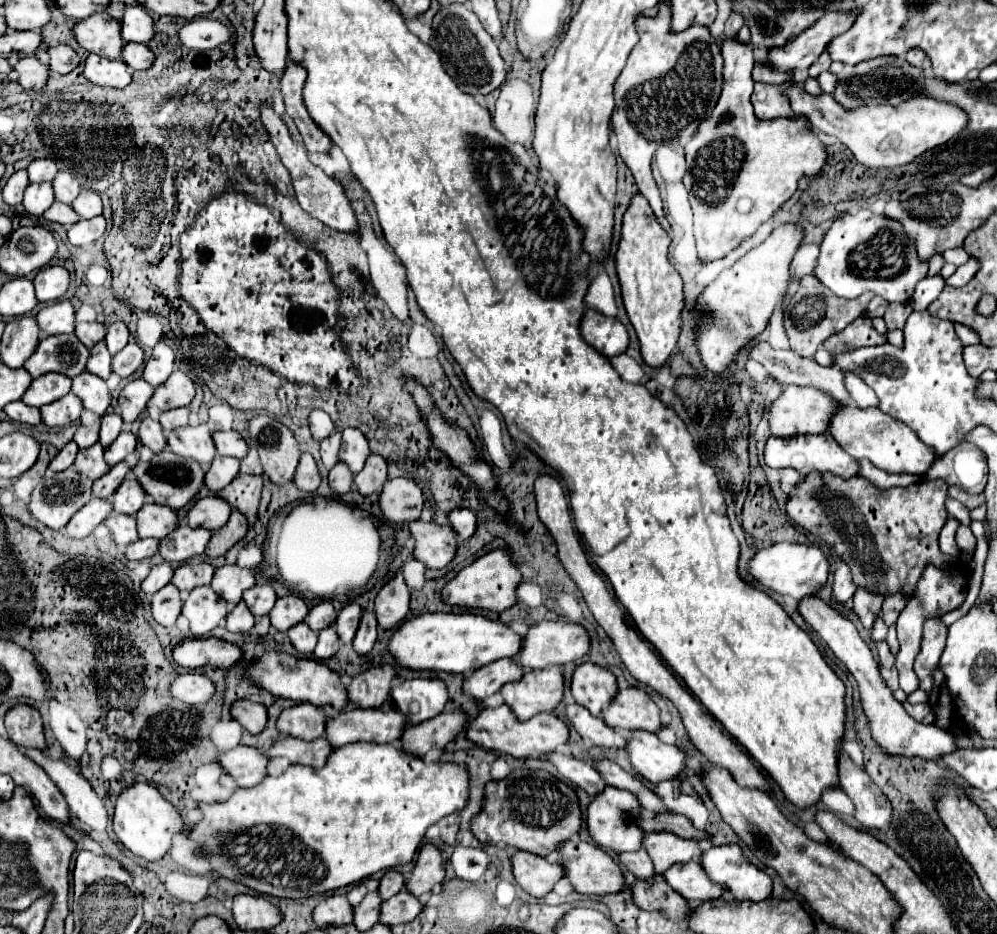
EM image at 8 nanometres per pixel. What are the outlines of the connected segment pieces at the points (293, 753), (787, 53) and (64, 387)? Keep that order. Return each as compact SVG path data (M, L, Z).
M285 737L281 741L275 741L273 747L267 753L267 757L287 757L291 763L307 765L313 769L321 769L327 763L327 757L331 755L331 747L327 745L327 739L315 739L315 741L299 741L295 737Z
M855 9L831 11L813 27L803 31L795 41L789 41L785 47L771 49L767 53L767 61L779 71L796 73L796 80L803 82L807 78L807 67L825 51L825 47L831 43L831 37L845 33L855 23L855 17Z
M47 373L39 379L33 379L31 387L27 389L23 401L31 407L43 407L67 395L71 391L71 379L59 373Z

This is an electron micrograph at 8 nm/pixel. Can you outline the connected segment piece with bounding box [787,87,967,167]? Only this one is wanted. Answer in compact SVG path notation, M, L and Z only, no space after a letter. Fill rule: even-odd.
M799 87L787 89L787 97L791 99L791 107L797 115L805 115L823 133L841 141L865 167L899 167L911 163L921 153L947 143L967 127L967 115L959 105L935 101L933 97L923 95L911 97L911 101L897 107L863 105L859 109L843 109L833 95L823 93L821 97L813 97Z

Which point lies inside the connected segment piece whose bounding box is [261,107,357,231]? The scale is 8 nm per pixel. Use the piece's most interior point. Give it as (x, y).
(318, 194)

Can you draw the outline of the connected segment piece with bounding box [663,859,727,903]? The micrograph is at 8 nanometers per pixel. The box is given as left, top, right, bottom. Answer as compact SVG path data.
M697 859L691 863L673 865L663 877L677 893L681 893L683 897L687 897L689 901L695 901L695 903L713 901L727 893L727 887L715 885L707 877L705 869L701 867L701 863Z

